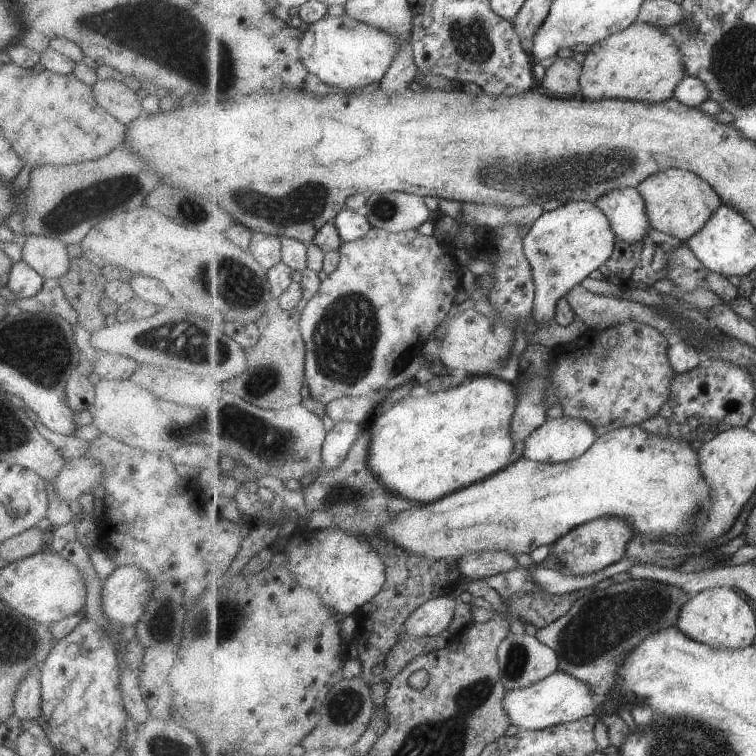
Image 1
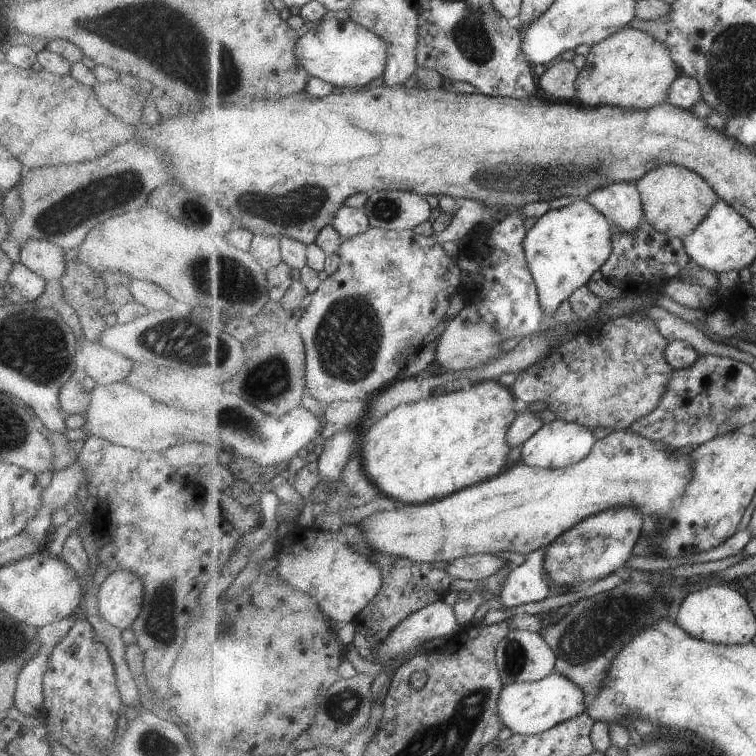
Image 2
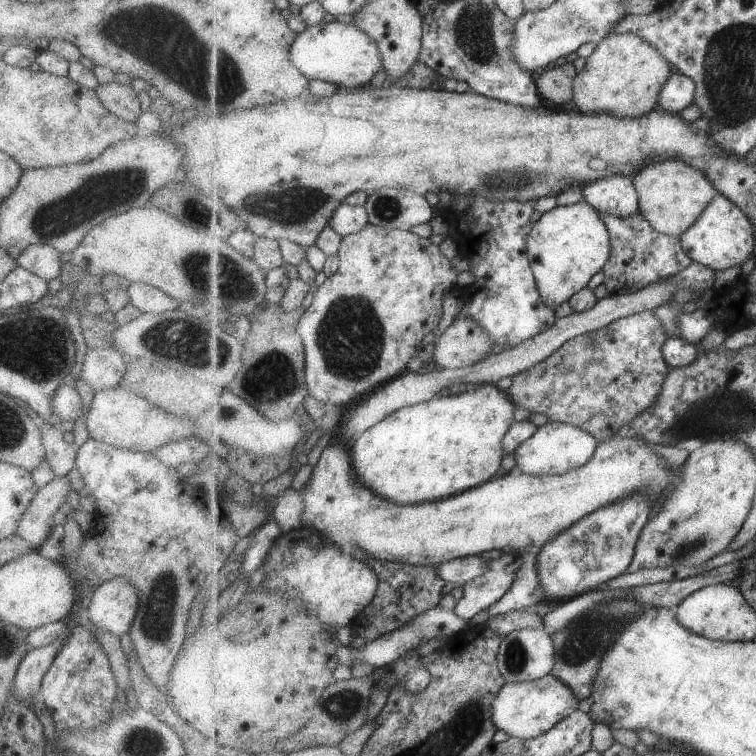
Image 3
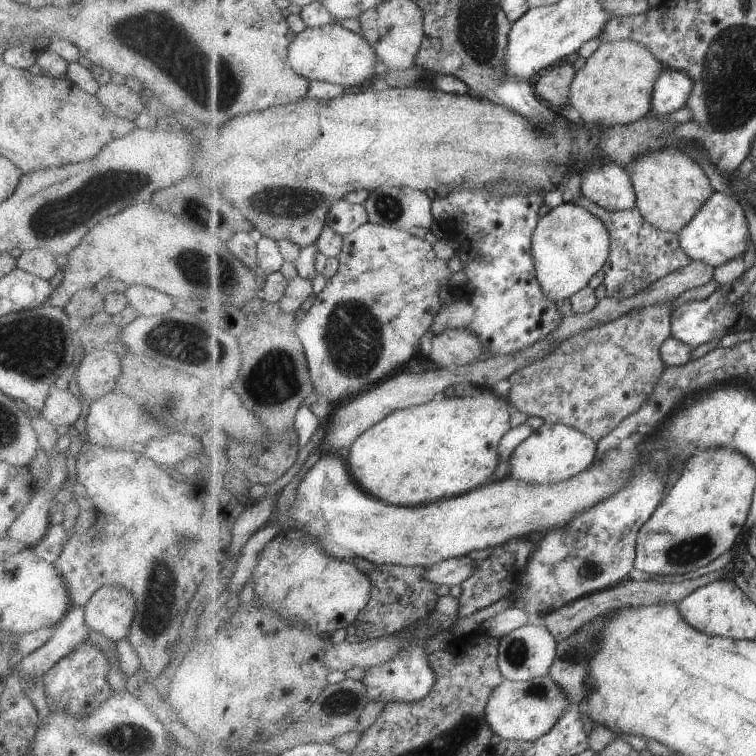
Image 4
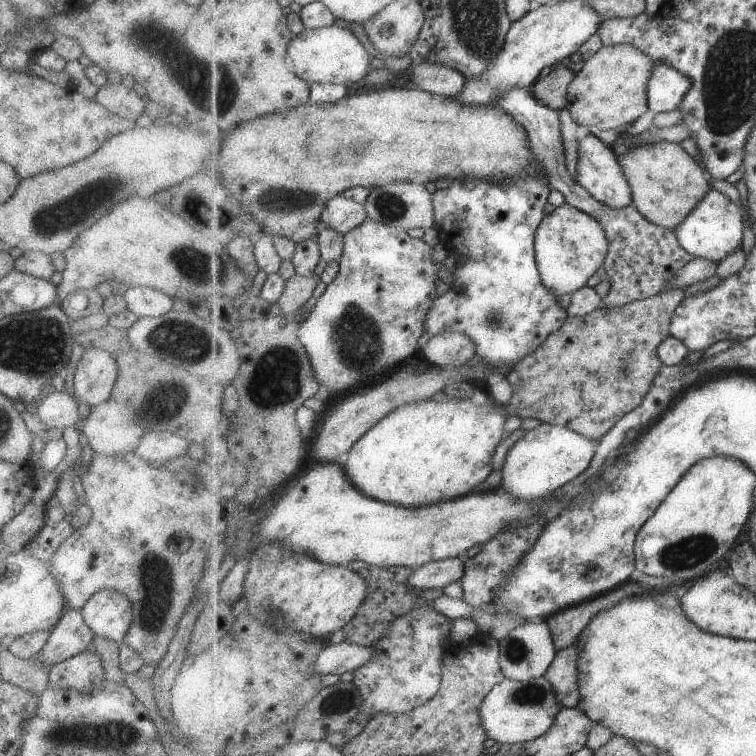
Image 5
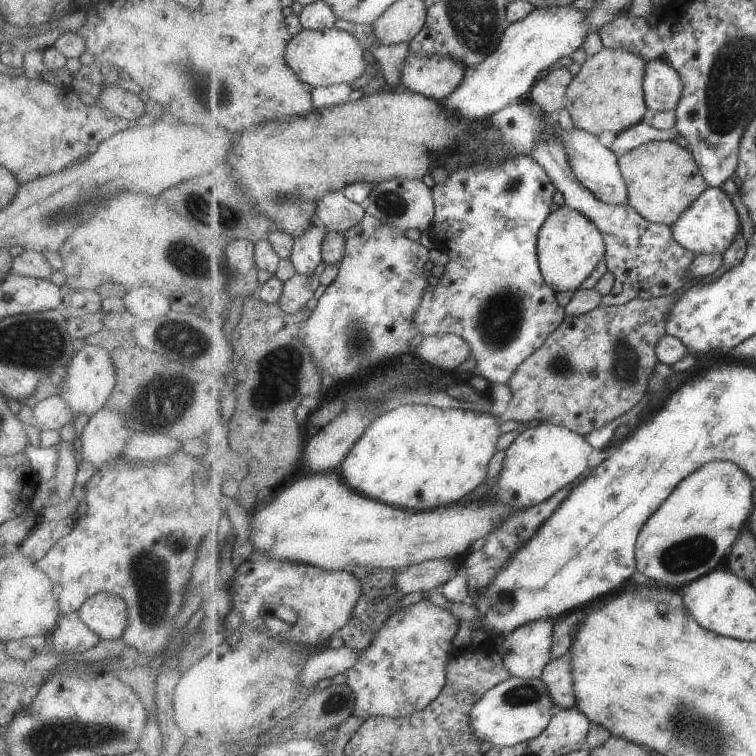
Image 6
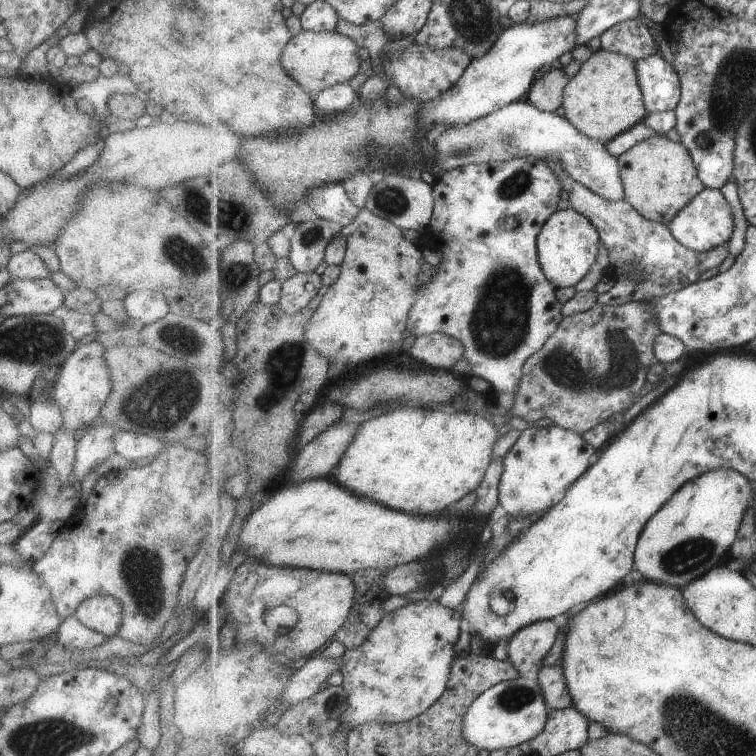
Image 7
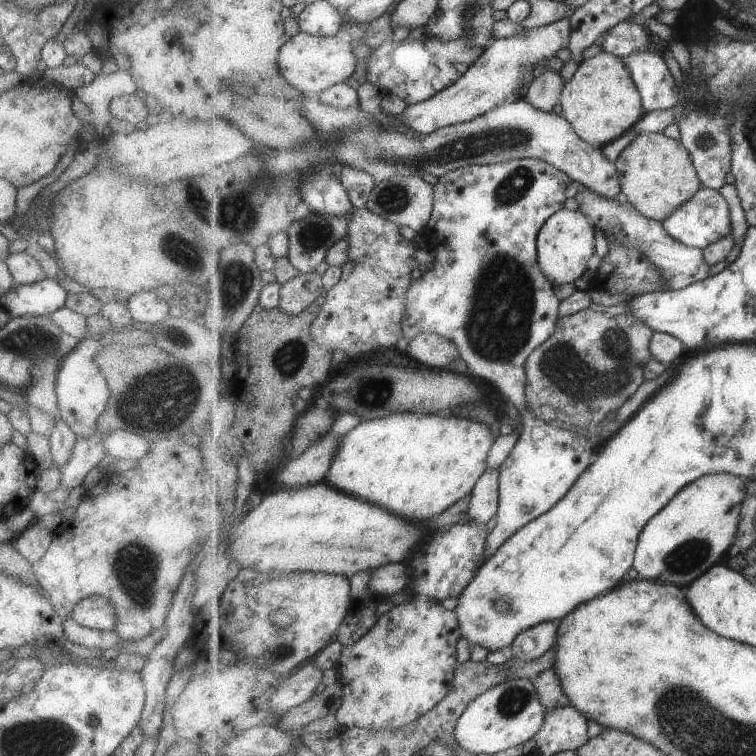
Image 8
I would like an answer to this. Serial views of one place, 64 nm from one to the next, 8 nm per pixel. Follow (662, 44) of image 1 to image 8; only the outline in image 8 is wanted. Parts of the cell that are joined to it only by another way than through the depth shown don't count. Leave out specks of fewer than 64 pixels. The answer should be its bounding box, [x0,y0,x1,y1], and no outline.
[561,52,646,148]

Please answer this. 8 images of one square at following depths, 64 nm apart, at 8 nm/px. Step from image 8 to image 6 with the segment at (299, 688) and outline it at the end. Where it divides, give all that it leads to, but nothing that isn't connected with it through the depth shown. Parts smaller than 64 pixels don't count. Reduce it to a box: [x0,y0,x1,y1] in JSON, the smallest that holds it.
[301,644,363,688]

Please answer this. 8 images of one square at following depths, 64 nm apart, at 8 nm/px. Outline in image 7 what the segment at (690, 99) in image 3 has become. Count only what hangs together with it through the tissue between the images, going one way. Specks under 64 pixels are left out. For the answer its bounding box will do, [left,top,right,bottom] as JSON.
[637,53,682,114]

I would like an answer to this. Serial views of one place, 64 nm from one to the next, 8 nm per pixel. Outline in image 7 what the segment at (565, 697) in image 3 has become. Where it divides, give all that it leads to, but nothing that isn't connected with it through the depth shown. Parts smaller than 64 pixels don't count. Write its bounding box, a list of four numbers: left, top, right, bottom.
[464,677,551,751]

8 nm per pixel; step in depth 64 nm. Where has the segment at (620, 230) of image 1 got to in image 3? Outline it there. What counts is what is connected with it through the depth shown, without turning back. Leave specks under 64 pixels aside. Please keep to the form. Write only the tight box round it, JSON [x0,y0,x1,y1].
[581,176,641,218]

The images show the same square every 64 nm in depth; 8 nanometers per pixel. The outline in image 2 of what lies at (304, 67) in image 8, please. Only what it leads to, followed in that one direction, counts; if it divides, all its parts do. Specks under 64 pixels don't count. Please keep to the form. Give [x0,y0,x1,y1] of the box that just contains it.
[296,17,389,89]

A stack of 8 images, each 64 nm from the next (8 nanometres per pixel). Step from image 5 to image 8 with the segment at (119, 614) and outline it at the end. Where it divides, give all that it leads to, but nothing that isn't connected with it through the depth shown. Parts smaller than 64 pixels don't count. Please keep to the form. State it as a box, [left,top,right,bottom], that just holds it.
[69,596,115,631]

